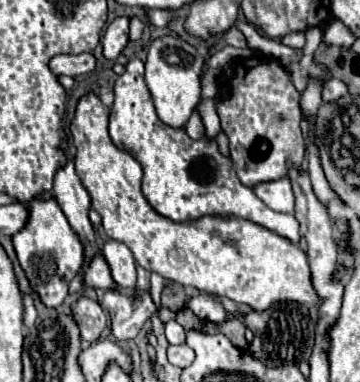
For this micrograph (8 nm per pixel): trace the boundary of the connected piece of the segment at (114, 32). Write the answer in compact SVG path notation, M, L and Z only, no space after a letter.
M116 17L108 25L108 29L104 33L104 41L102 41L102 47L104 47L102 55L106 59L114 61L120 55L120 51L124 49L124 45L128 43L128 23L130 23L128 17Z

